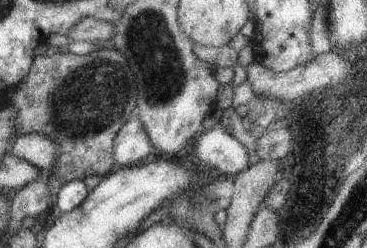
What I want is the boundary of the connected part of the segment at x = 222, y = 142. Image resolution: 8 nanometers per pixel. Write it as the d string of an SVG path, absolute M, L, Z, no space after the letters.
M216 123L206 133L197 135L197 142L192 147L196 163L216 171L219 177L232 178L248 165L248 151L231 134L226 133L222 125Z

